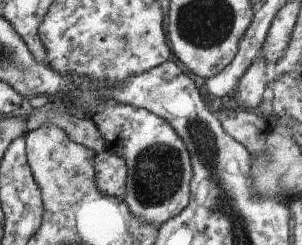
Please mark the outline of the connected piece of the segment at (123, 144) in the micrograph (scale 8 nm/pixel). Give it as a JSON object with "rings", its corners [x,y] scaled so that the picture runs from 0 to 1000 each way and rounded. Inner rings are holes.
{"rings":[[[381,416],[351,420],[305,478],[358,580],[358,608],[404,637],[424,682],[414,820],[444,882],[493,918],[540,918],[589,882],[632,829],[632,751],[646,718],[632,620],[593,539],[543,478],[480,441]]]}

